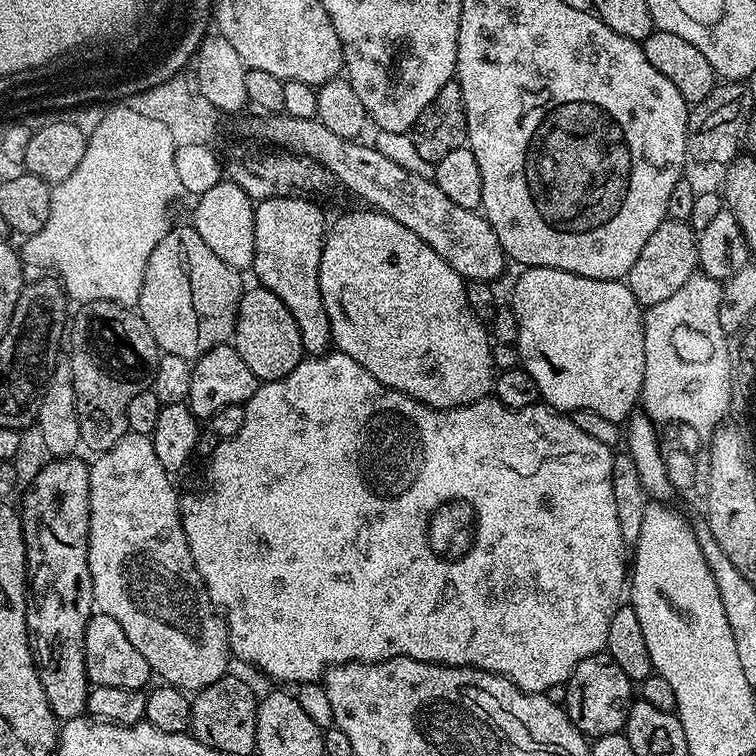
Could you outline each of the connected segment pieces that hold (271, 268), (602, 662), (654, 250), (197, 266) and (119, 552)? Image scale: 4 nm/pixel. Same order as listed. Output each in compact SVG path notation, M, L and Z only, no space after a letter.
M266 198L259 201L255 205L256 213L254 214L254 262L251 271L256 272L259 287L270 290L278 298L282 298L282 302L286 306L286 310L290 310L290 314L294 314L294 322L298 322L298 334L302 334L302 346L305 353L309 357L315 358L323 356L329 351L332 344L332 327L330 326L330 318L326 314L326 306L322 302L322 290L320 289L320 263L322 262L322 250L324 249L324 237L326 235L326 224L324 228L324 212L319 208L315 199L303 200L302 198Z
M607 651L596 652L590 658L582 658L582 662L574 666L574 674L570 674L563 692L562 707L574 726L578 726L578 730L585 736L595 738L615 732L623 733L634 699L634 682L626 678L622 666L618 666L618 662L614 662Z
M664 219L646 238L646 246L642 246L642 254L638 254L634 266L630 266L626 283L634 294L634 298L644 308L654 306L658 302L666 302L681 286L686 286L690 277L697 275L696 242L698 234L691 224L682 220Z
M169 227L168 233L158 242L158 246L154 246L154 254L150 254L146 262L138 305L140 317L146 326L150 326L150 334L154 334L154 342L161 353L194 362L218 345L229 343L236 330L240 297L246 291L246 284L240 281L240 276L237 269L226 266L226 262L222 262L222 258L218 258L218 254L214 254L206 242L202 242L202 234L198 234L195 228Z
M128 431L121 440L110 450L99 453L91 461L88 469L88 481L90 482L90 538L88 539L88 557L90 558L90 578L92 579L92 603L96 612L106 614L122 626L126 638L134 645L134 650L146 658L146 662L152 667L153 673L166 684L173 684L176 688L189 694L200 692L206 686L218 682L229 671L230 661L230 637L228 635L228 621L218 611L216 603L210 598L206 590L206 582L202 574L198 574L198 566L194 566L194 554L190 554L190 542L186 540L186 530L182 526L180 517L181 497L176 496L176 488L172 485L173 477L158 462L158 454L154 454L151 436L134 434Z

